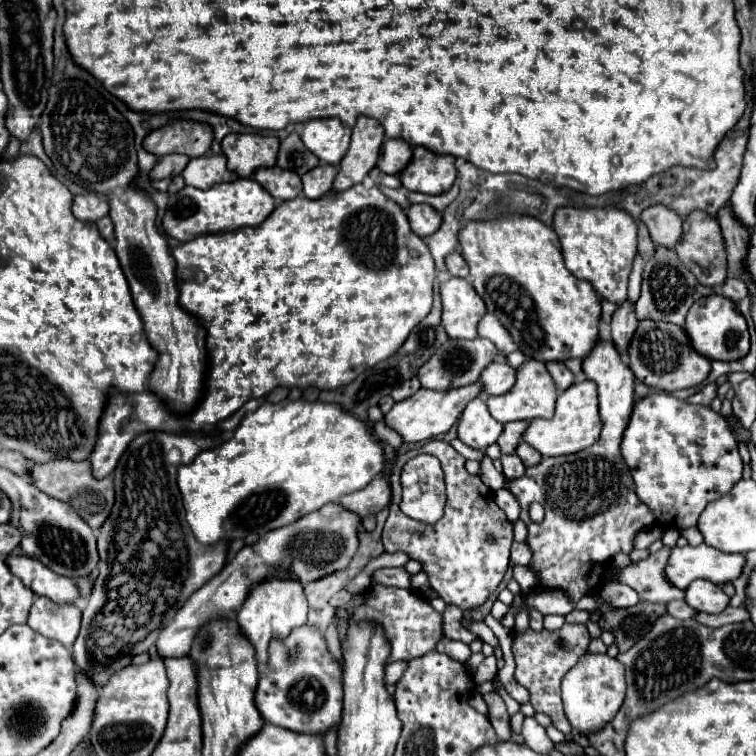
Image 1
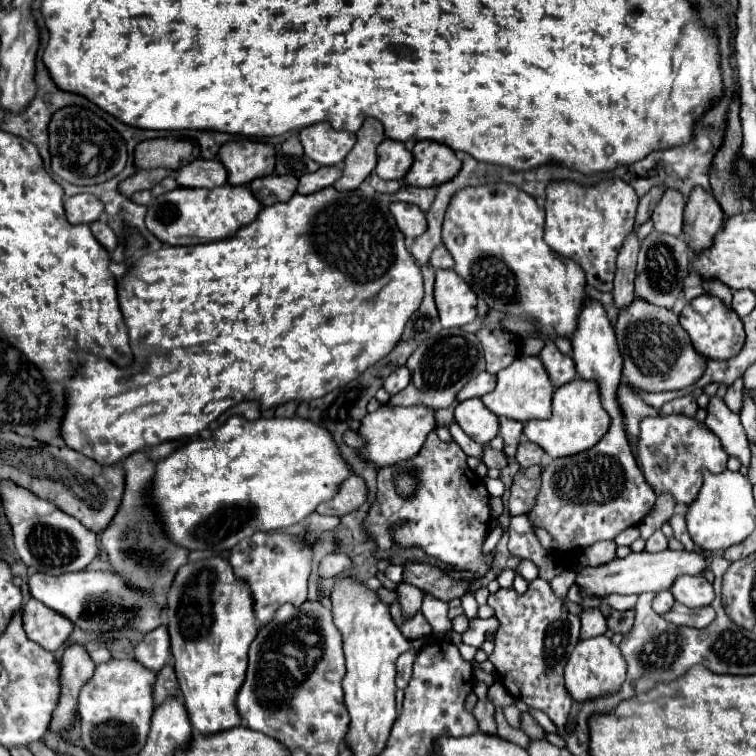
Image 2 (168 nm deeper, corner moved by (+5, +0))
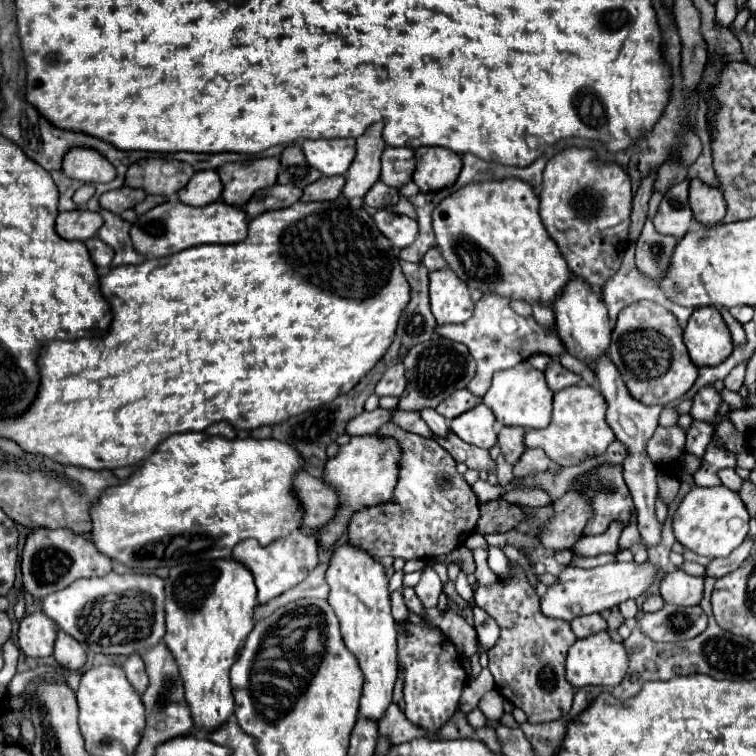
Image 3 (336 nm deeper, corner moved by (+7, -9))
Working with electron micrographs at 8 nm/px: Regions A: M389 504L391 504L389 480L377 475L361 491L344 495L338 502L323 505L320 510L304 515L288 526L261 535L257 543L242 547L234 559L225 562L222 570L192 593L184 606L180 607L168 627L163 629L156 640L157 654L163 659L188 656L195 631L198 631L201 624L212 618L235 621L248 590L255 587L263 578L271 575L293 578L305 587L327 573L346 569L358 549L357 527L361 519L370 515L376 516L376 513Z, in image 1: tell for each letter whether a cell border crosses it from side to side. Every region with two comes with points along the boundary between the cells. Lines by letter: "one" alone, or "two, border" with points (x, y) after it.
A: two, border (336, 502), (349, 510), (361, 518)

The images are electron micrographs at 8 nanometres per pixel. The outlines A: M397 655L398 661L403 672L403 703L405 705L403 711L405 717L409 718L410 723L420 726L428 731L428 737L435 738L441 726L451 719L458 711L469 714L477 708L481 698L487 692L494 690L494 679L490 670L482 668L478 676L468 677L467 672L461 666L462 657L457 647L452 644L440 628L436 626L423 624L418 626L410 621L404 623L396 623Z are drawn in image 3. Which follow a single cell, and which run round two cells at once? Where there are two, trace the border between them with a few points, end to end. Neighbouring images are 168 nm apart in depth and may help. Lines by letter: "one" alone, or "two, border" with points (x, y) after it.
A: two, border (469, 678), (462, 687), (457, 705), (458, 710)

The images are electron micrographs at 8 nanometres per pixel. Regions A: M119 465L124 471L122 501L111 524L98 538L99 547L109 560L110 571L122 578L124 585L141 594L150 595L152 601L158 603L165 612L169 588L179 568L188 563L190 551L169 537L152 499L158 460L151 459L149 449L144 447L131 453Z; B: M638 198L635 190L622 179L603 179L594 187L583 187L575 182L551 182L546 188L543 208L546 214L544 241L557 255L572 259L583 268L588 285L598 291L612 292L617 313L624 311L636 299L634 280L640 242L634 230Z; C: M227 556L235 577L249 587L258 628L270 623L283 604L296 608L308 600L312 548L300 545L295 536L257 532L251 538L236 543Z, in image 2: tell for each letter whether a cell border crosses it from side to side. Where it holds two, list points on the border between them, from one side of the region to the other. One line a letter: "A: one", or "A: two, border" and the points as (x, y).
A: one
B: two, border (633, 229), (626, 236), (616, 256), (612, 291)
C: one

